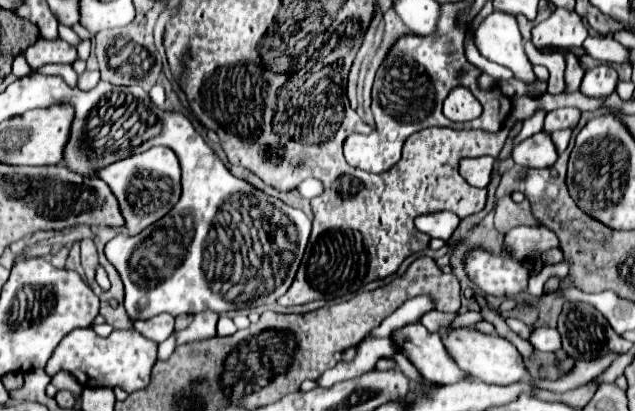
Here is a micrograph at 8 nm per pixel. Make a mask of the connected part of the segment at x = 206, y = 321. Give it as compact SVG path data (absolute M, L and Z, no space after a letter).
M199 312L199 314L195 314L193 322L185 330L177 332L177 342L183 344L183 340L201 340L201 338L209 338L211 334L217 334L215 332L217 318L219 318L217 312Z

